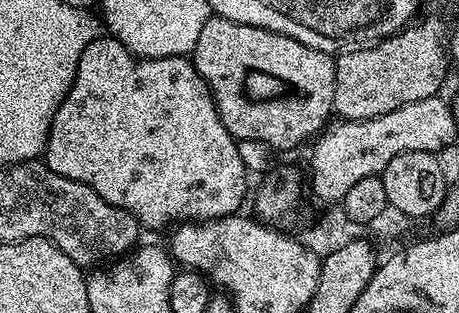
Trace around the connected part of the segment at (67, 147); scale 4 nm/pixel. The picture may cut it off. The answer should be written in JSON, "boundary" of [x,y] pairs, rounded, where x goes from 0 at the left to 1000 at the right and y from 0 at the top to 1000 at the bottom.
{"boundary":[[[222,112],[209,118],[198,137],[190,137],[181,176],[172,176],[172,214],[163,227],[155,291],[137,316],[129,355],[120,355],[120,380],[111,393],[94,511],[105,540],[120,546],[120,559],[163,572],[172,585],[198,597],[198,610],[207,610],[207,623],[216,623],[233,649],[272,668],[298,703],[301,722],[316,728],[318,719],[325,732],[362,728],[359,735],[366,735],[379,712],[466,706],[479,693],[510,690],[523,671],[516,665],[534,642],[538,550],[529,527],[529,508],[521,508],[516,454],[516,441],[499,428],[495,406],[486,406],[455,272],[434,240],[434,227],[420,211],[420,198],[410,179],[309,182],[303,188],[285,163],[277,163],[277,150],[268,150],[268,137],[259,137],[253,118]]]}

